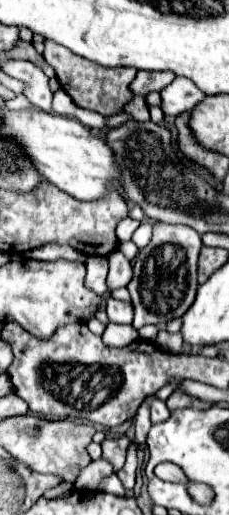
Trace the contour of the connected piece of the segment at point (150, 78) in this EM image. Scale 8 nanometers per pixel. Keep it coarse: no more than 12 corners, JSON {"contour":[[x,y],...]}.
{"contour":[[137,71],[135,95],[161,91],[175,75],[171,71]]}

